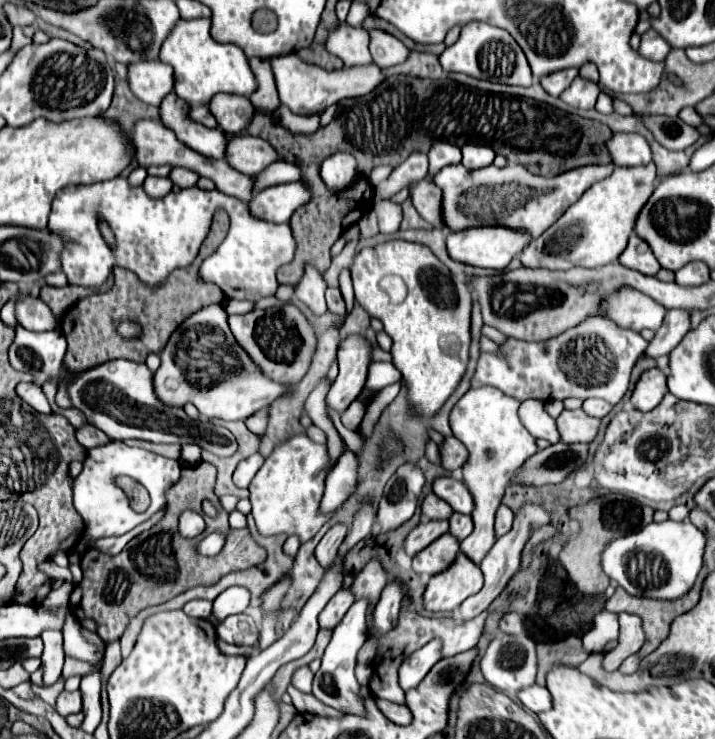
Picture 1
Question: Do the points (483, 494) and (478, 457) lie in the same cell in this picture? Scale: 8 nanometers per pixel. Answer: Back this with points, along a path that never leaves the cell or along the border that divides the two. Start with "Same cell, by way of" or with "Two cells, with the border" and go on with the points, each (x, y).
Same cell, by way of (485, 476)

